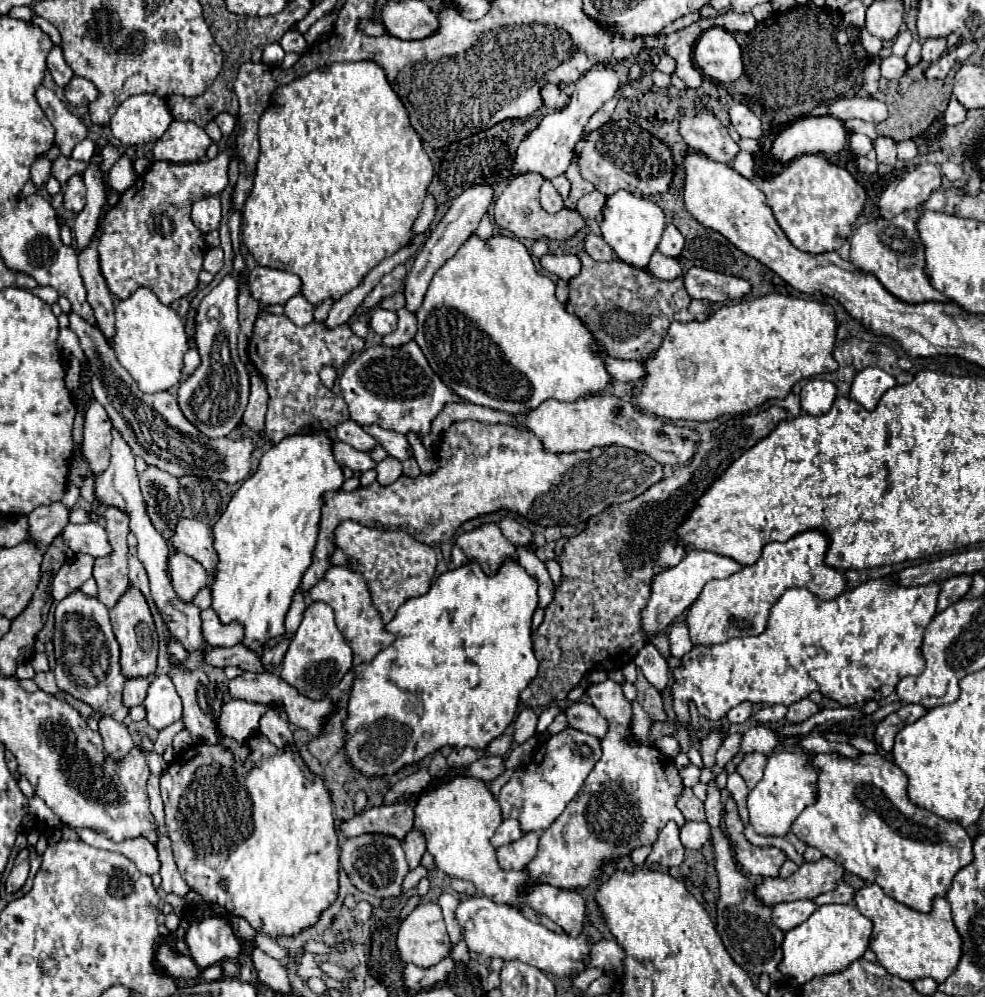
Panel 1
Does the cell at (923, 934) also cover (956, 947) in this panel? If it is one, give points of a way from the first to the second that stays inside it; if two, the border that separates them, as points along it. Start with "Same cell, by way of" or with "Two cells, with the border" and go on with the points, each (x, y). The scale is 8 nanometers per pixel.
Same cell, by way of (953, 950)

